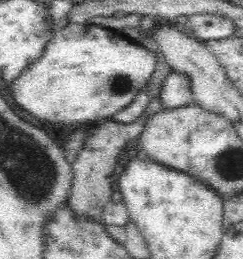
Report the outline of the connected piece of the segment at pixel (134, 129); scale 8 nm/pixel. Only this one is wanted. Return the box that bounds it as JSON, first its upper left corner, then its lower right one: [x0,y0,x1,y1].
[68,94,163,223]

